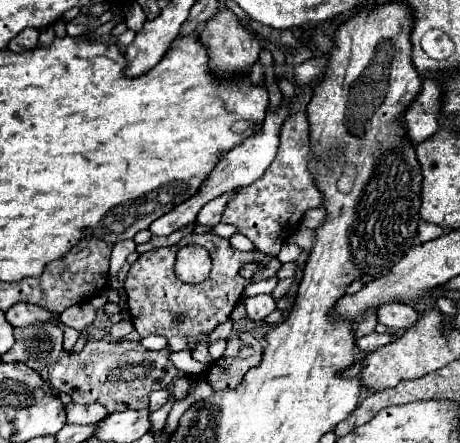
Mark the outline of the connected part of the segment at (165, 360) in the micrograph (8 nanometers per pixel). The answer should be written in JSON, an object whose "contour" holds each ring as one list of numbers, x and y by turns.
{"contour":[[91,340,81,352,73,354,63,354,57,364,49,366,49,382,57,392,65,392,73,398,75,404,103,404,109,412,123,412,131,408,147,408,149,406,149,392,167,388,175,378,171,376,173,362,169,360,169,348,163,348,159,352,145,350,141,342,137,340]]}

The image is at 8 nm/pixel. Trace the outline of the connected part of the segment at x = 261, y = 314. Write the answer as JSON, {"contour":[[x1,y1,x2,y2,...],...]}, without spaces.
{"contour":[[257,294,257,296,247,296,241,300,245,306,245,312,251,320,263,320,275,310,275,300,271,294]]}

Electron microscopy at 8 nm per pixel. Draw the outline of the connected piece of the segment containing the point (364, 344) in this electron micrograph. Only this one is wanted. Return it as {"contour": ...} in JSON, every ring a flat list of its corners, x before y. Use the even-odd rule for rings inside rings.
{"contour":[[373,332,373,334,361,336,361,338,357,340,357,346,359,346,359,348,365,352,365,354,369,354,369,352,377,350,379,346,389,344,389,342,393,342,393,338,391,338,389,334,377,334,377,332]]}

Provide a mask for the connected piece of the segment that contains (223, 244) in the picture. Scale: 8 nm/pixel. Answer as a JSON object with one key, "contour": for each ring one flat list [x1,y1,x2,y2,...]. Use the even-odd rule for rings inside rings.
{"contour":[[191,232,177,246,155,248,155,250,141,254,139,260,135,264,131,264,131,268,125,276,123,288,127,294,127,308,129,308,131,320,135,324,135,330,139,332,139,336,145,338,149,334,161,334,167,338,169,348,173,352,179,352,179,350,187,348,187,344,195,346,199,334,203,334,203,332,209,334,215,326,225,322,229,318,229,314,233,312,233,308,235,308,237,300,241,298,247,284,271,278,277,274,279,268,281,268,281,262,277,258,265,256,257,250,239,252,229,244,229,240,225,240,217,234,211,234,211,232,203,232,203,234],[187,244,203,246,213,260,209,278,199,284,185,284,175,276,175,254,181,246,187,246],[247,262,263,264,263,268,259,272,255,272,251,280,245,280,239,274,239,270]]}

